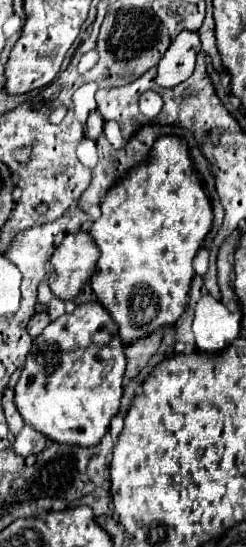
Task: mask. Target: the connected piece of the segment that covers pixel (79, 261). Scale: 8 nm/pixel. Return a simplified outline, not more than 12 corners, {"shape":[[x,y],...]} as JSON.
{"shape":[[90,232],[66,234],[50,258],[50,288],[74,300],[92,278]]}

